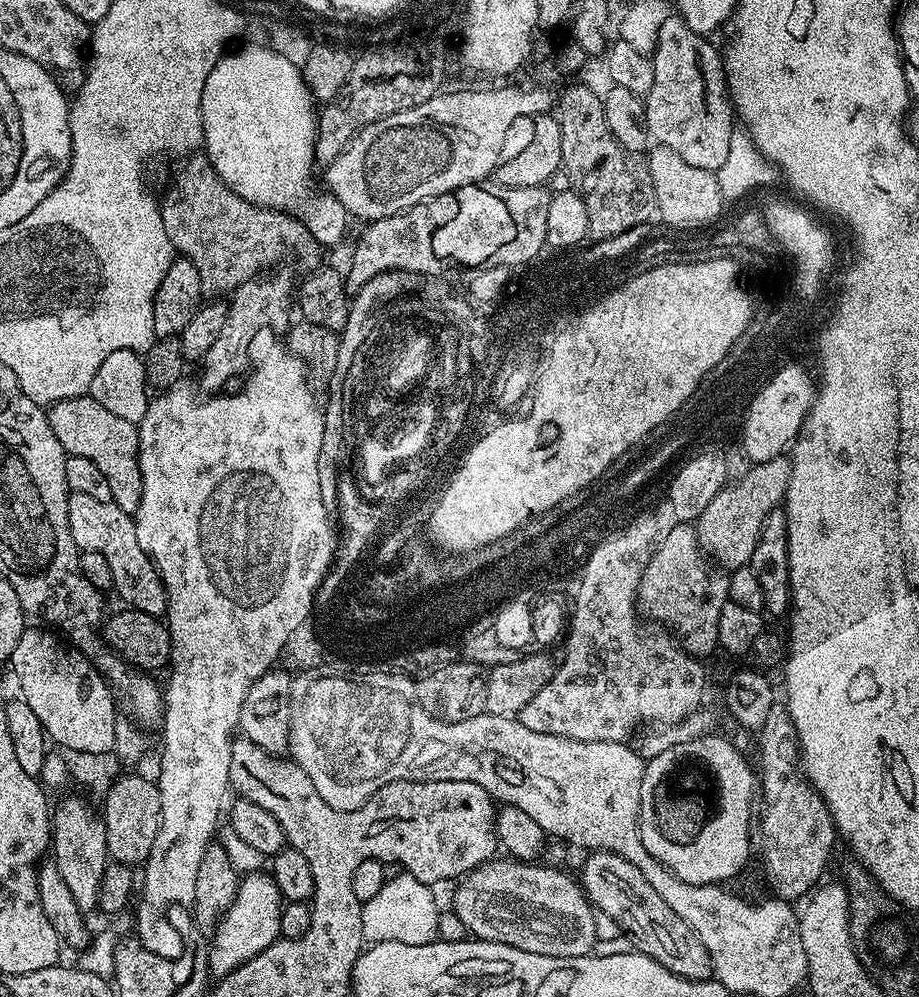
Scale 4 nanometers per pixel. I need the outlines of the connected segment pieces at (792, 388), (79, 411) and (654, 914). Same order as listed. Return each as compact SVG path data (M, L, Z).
M789 368L776 377L775 383L764 389L763 395L752 405L752 412L743 425L741 442L743 455L750 458L752 464L770 462L774 458L784 456L796 443L808 411L816 402L817 385L811 371L807 373L796 372Z
M91 394L59 400L47 409L47 413L50 430L54 430L54 438L62 442L65 453L78 458L90 458L90 462L94 462L94 466L106 474L106 482L110 482L112 503L134 514L142 502L137 425L106 410L106 406L102 406L102 402L95 400Z
M596 850L589 856L592 857L584 864L584 880L582 879L584 895L603 915L614 918L621 933L632 941L635 951L654 958L659 964L679 976L685 976L687 980L706 980L713 975L712 959L706 946L702 946L692 927L682 922L682 918L678 918L674 910L670 910L670 906L662 900L662 894L658 894L658 890L650 886L643 873L639 872L629 860L609 850Z

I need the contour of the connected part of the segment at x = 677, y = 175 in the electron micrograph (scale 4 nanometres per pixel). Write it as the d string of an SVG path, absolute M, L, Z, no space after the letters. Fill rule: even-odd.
M661 144L649 147L646 163L650 170L650 182L654 182L659 219L664 219L672 228L704 228L719 218L720 211L726 207L726 201L720 193L715 172L690 166L679 154L674 154L674 150Z

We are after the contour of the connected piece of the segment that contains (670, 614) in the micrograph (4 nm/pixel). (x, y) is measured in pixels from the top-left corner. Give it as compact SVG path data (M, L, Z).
M680 522L675 526L677 528L670 529L664 541L661 539L655 545L652 557L648 559L640 579L638 608L649 621L667 629L684 651L705 658L717 651L720 643L718 618L722 618L722 606L729 603L729 573L702 554L696 529L691 523Z

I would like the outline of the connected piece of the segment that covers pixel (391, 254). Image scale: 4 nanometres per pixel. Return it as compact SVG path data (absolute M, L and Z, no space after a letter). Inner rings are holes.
M460 188L415 204L404 212L371 221L352 248L352 265L346 271L347 287L360 289L372 278L378 278L378 274L387 272L421 274L423 270L431 269L434 256L440 256L440 232L444 232L456 216L460 216Z

